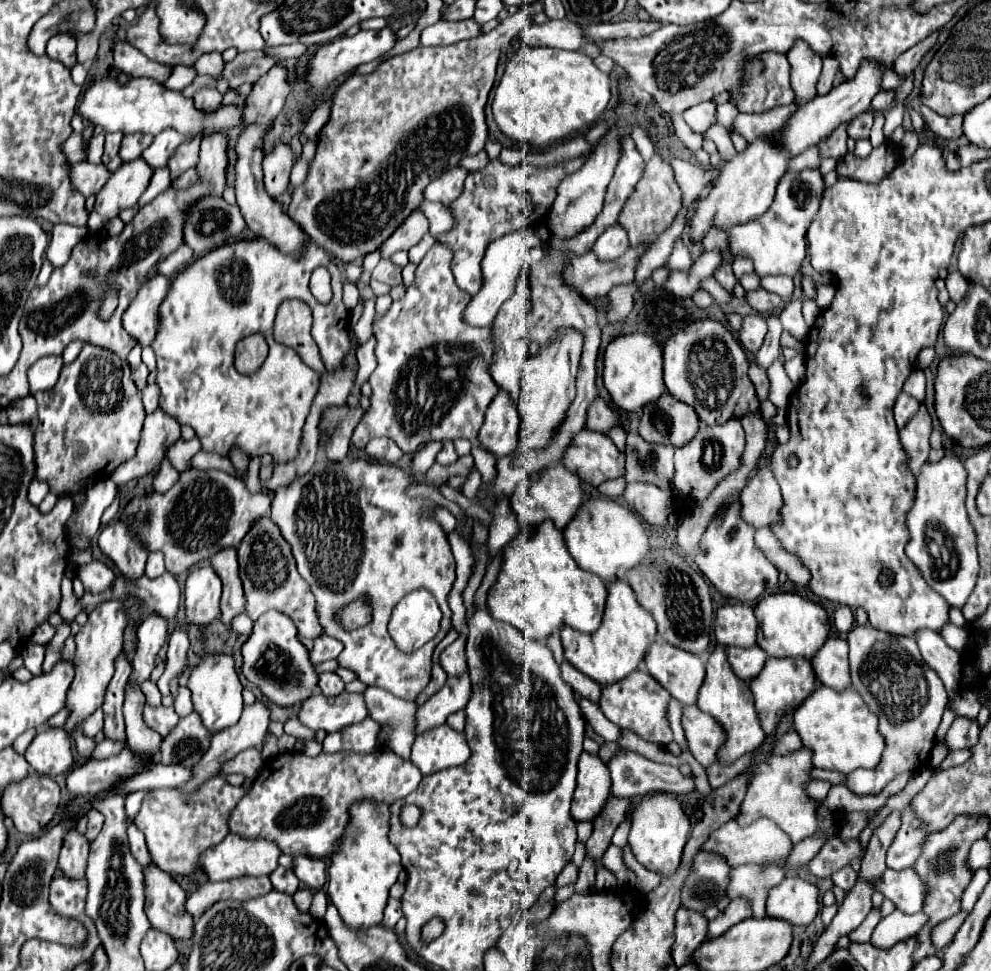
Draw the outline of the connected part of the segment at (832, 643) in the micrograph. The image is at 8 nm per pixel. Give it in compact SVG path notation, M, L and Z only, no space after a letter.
M830 637L828 643L816 653L812 659L812 667L822 685L844 691L852 685L850 681L850 665L848 665L848 643L842 637Z

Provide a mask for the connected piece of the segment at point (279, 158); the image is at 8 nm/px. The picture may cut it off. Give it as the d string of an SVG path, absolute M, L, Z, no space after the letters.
M278 143L272 153L264 157L264 185L268 195L278 197L290 183L290 171L296 163L296 153L288 143Z

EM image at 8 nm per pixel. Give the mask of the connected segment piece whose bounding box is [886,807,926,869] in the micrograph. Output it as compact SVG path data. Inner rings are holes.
M912 807L902 811L902 827L886 853L886 867L890 869L906 869L916 863L920 855L920 843L924 843L926 835L920 831L920 823L916 823L916 815L912 815Z

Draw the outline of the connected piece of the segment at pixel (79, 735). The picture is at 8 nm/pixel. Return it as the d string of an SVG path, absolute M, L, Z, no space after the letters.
M76 725L76 729L72 731L72 739L74 739L74 747L76 753L84 759L92 759L92 751L96 747L96 741L92 737L86 737L82 731L82 725Z

